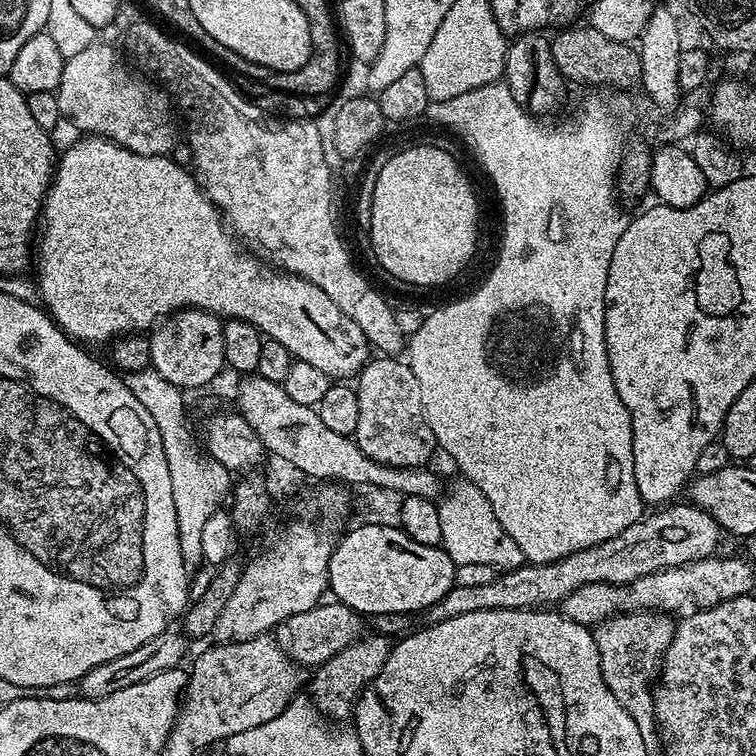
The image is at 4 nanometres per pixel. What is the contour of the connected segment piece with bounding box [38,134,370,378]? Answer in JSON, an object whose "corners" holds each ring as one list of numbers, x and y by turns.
{"corners":[[84,134,79,138,81,140,74,141,65,152,61,151,59,153,52,182,48,186,48,193,44,196,42,231,38,236,38,260,40,256,38,287,40,289,40,299,52,321,71,340,75,340,84,346,104,343,107,345,109,342,135,333,137,330,151,329,159,324,161,320,171,316,174,312,179,312,182,308,201,308,207,312,214,312,221,318,245,320,248,324,254,325,259,332,264,333,267,339,282,342,282,346,286,346,286,350,290,350,290,354,295,359,308,362,315,369,322,370,322,373,328,377,352,378,364,369,364,365,370,359,370,345,366,334,362,334,362,326,358,326,358,322,354,322,354,318,350,318,348,313,338,310,338,306,334,306,334,298,330,298,330,294,325,294,324,291,318,290,318,286,306,282,301,276,281,274,271,263,257,258,251,251,246,250,245,245,226,227,226,221,220,209,209,200,195,175,188,168,176,165,171,155,147,156,146,154,134,154,122,147,121,144,107,140,105,136]]}

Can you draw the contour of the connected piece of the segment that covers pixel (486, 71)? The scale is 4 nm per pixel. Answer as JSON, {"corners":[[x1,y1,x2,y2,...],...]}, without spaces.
{"corners":[[504,35,500,42,448,42,436,44,436,37,430,42,429,49,423,54,420,63,420,73,425,79,426,92,430,102,446,101,456,98,468,90,479,86,497,83,502,77,505,68,505,54,508,40]]}

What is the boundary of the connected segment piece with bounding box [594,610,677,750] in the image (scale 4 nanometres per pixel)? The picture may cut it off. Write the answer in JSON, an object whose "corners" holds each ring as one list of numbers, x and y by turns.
{"corners":[[645,610,642,612,624,612,621,616,611,616,609,620,604,620,595,625,594,628,602,678,606,682,606,686,610,686,610,694,614,694,614,698,618,698,618,702,622,702,626,714,630,714,630,718,634,718,638,730,642,730,642,738,650,750,655,749,658,744,654,685,660,675,660,663,663,662,666,650,676,633,676,625,677,621,667,612]]}

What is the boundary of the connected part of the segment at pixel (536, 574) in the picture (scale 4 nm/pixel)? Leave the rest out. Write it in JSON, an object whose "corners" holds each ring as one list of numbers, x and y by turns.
{"corners":[[672,502,659,510,649,511,638,522,634,522,634,526,626,526,622,534,614,534,614,538,606,538,606,542,598,542,598,546,578,550,561,560,549,564,525,562,520,568,501,571,494,582,485,582,482,586,456,584,445,596,438,598,434,606,424,609,423,623,429,625,446,622,450,618,458,618,458,614,470,614,474,610,540,610,545,606,559,605,582,586,629,584,658,570,717,555,719,548,716,547,720,544,720,536,722,537,719,522,706,510,697,508,691,502,680,503]]}

